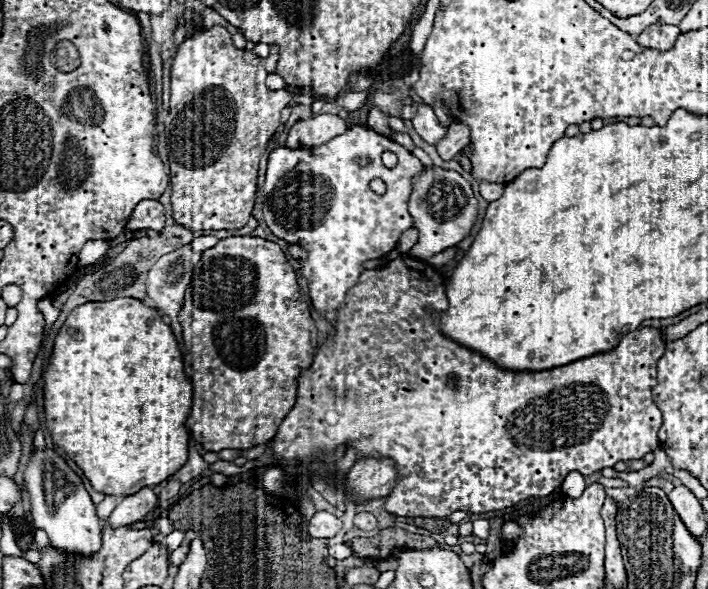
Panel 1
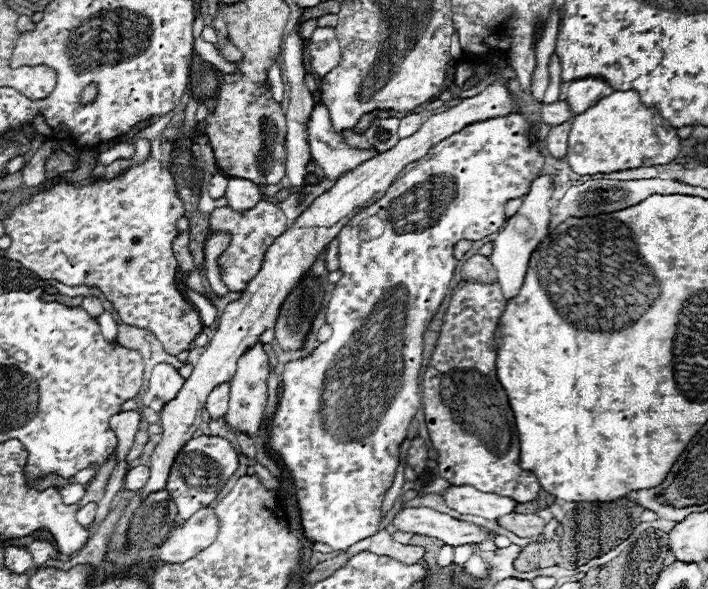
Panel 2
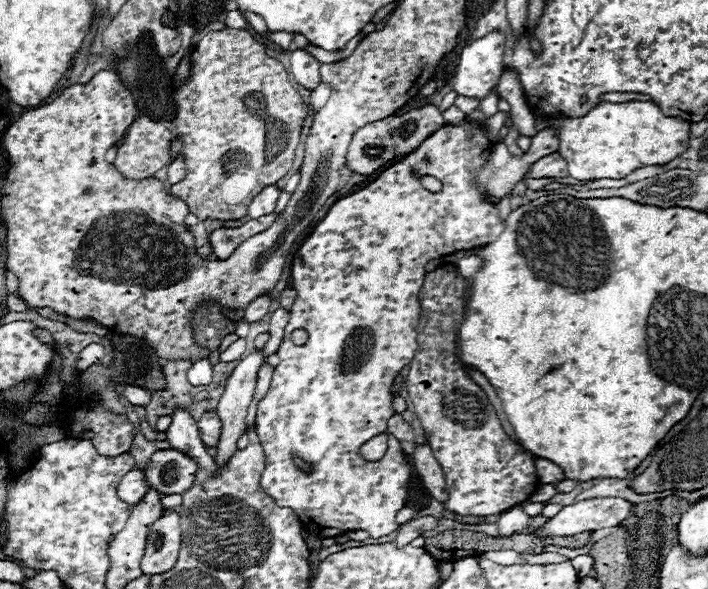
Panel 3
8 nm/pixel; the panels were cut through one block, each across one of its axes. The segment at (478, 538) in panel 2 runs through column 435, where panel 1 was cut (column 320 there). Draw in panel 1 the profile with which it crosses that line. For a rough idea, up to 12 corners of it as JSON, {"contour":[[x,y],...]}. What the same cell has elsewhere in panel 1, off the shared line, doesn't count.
{"contour":[[318,510],[308,522],[312,538],[332,538],[342,520]]}

